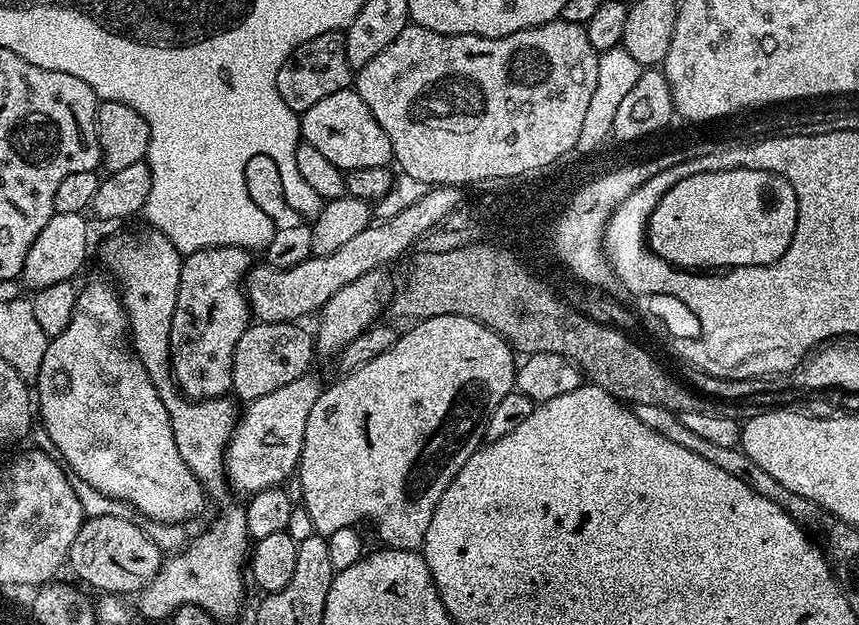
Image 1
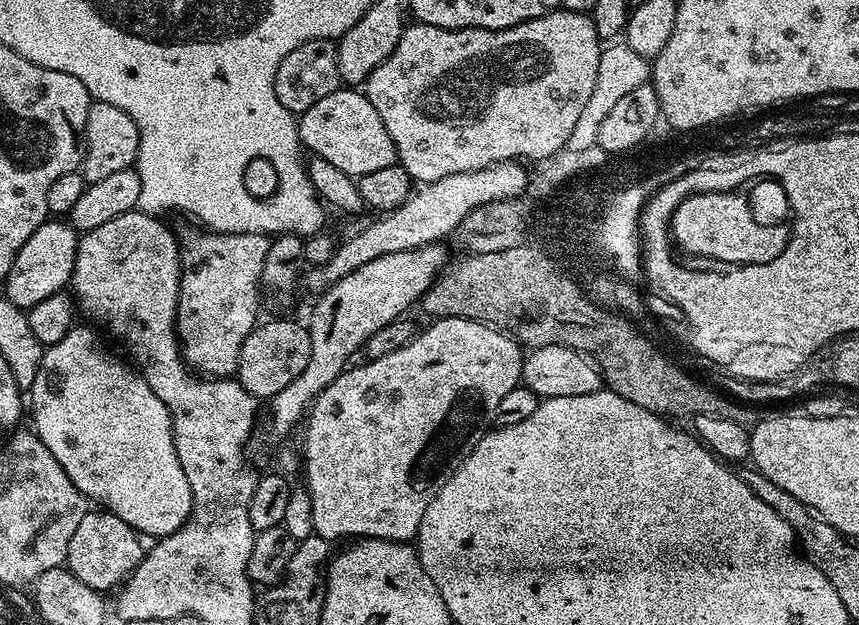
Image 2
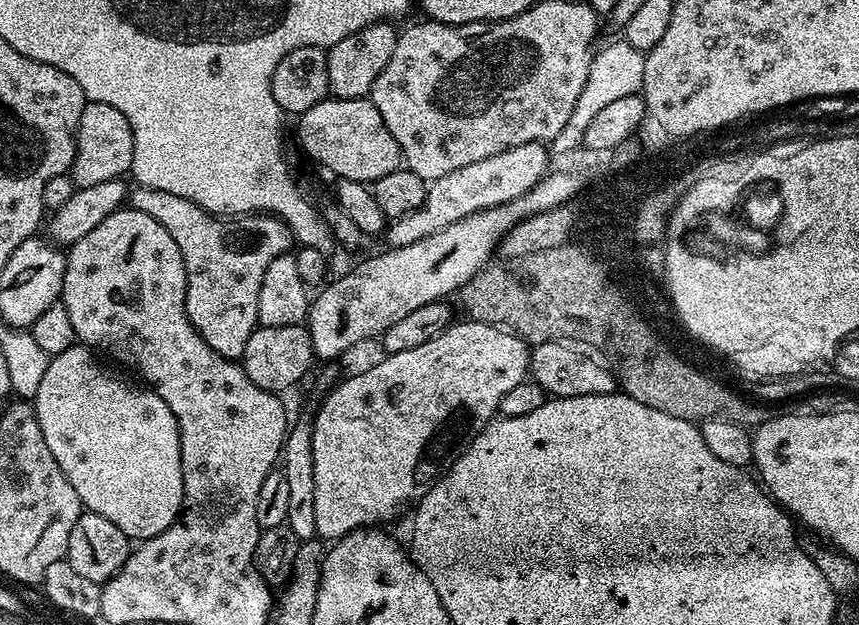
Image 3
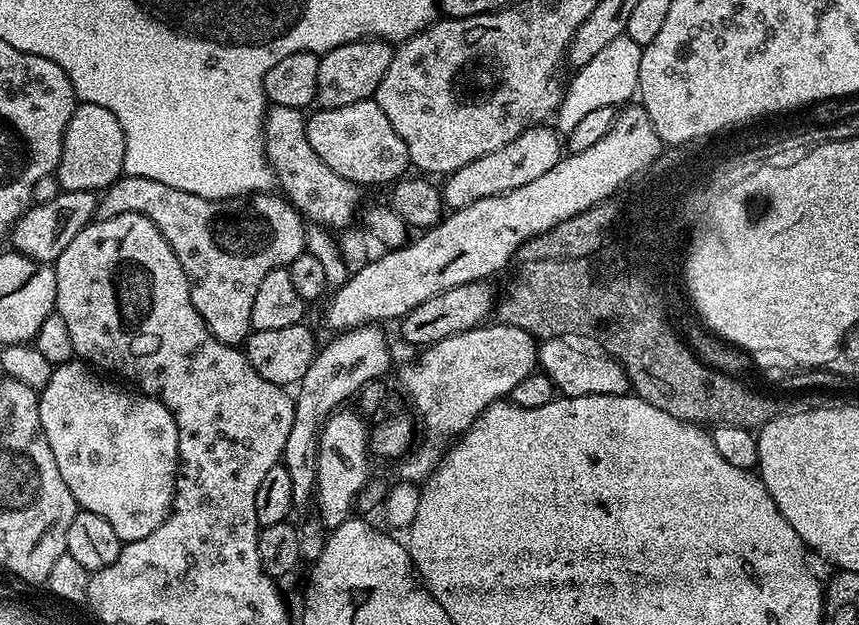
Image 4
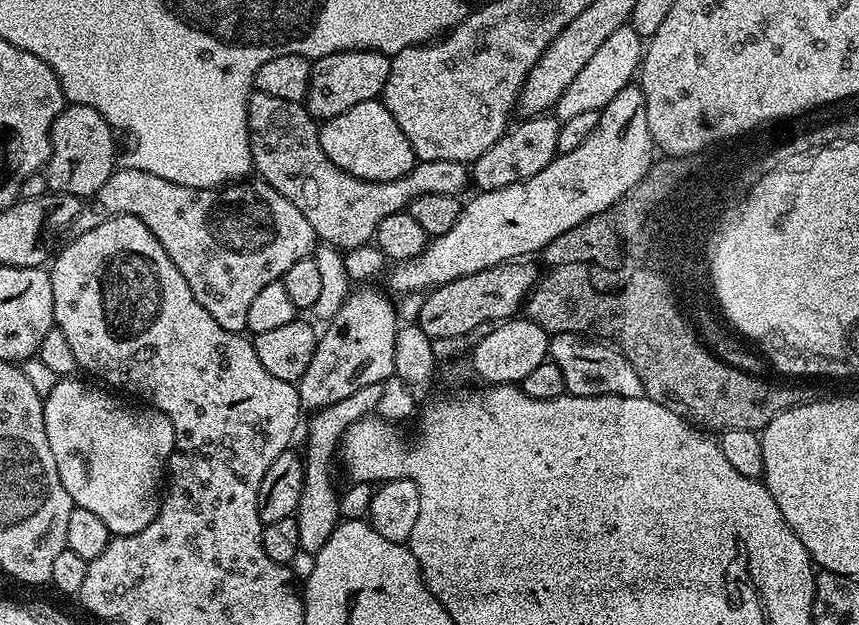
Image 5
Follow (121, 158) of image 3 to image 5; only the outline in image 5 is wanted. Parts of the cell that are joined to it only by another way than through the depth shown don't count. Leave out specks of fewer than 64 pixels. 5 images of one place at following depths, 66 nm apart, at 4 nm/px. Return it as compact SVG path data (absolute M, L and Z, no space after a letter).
M68 104L60 113L52 127L52 153L46 165L48 187L53 193L65 192L71 196L81 198L95 197L96 192L104 185L106 178L110 178L117 167L116 140L112 125L98 114L94 106L82 106L81 104Z

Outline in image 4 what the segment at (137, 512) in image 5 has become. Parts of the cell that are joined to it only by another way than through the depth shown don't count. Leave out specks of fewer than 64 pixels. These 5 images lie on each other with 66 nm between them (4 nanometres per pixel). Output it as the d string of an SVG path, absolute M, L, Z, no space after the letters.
M76 358L55 365L50 382L38 392L42 430L77 505L106 518L120 541L129 544L154 534L172 509L180 462L178 426L161 400L127 392L103 378L108 379Z

